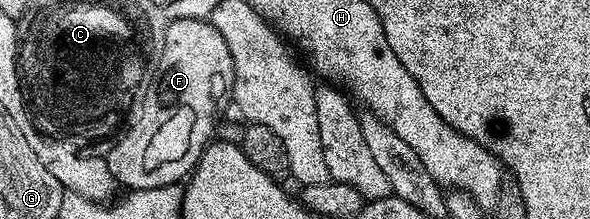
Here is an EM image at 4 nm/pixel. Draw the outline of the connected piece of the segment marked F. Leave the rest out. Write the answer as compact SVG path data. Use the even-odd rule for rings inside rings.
M180 18L177 22L169 21L165 25L164 42L160 45L160 53L154 59L150 77L139 95L138 105L127 119L128 127L126 122L123 127L124 135L122 130L119 137L115 139L117 142L113 144L112 151L107 151L106 154L108 167L117 183L121 187L128 186L124 188L129 191L149 190L183 183L196 169L196 161L204 155L204 149L213 141L214 131L218 126L216 105L220 102L220 78L231 80L235 76L230 48L226 48L226 40L222 40L220 33L212 27L211 21L204 19L203 22L200 18Z

